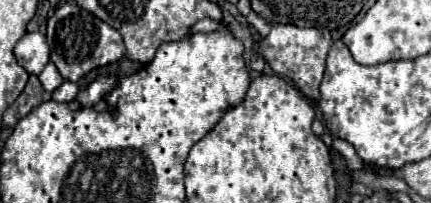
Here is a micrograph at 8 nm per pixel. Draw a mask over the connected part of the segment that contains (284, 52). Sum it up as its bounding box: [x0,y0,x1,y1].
[255,24,331,100]

